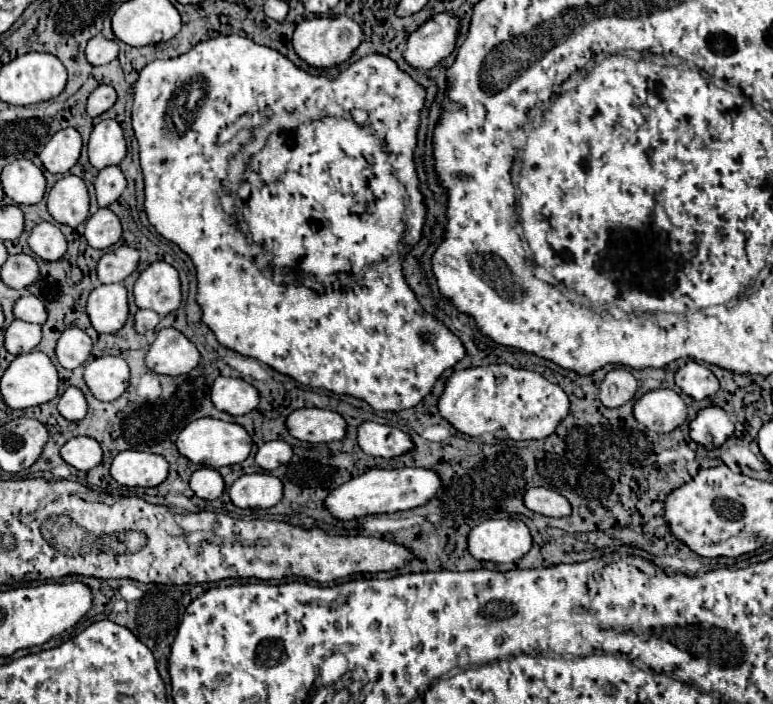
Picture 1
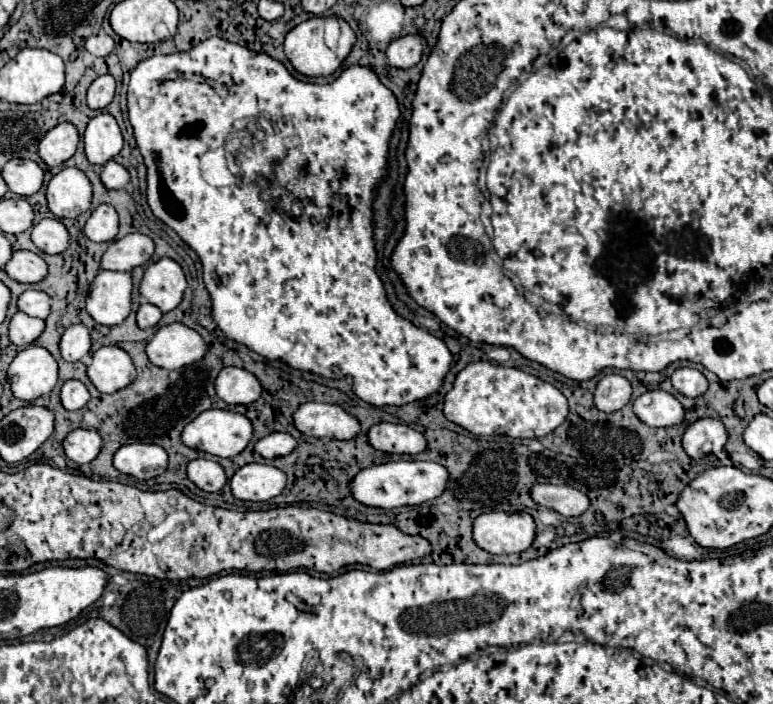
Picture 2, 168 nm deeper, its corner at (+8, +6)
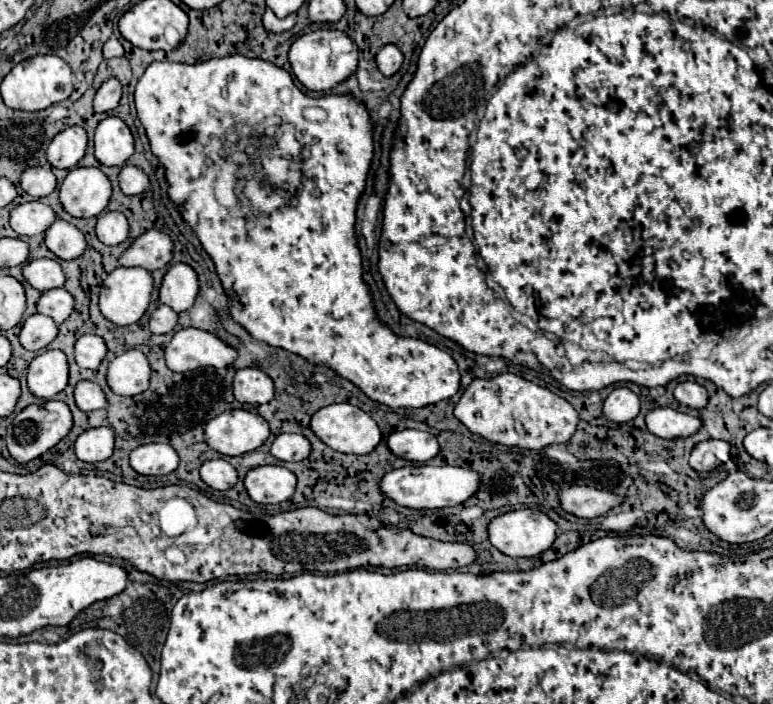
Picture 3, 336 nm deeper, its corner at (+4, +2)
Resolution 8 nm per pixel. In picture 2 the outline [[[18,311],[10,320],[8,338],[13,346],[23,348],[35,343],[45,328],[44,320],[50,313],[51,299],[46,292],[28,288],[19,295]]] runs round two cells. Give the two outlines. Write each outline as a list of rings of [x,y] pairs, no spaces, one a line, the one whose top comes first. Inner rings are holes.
[[[28,288],[19,296],[16,302],[18,311],[24,312],[27,316],[33,316],[33,318],[46,319],[51,308],[51,299],[46,292]]]
[[[17,311],[10,320],[8,338],[13,346],[23,348],[28,344],[35,343],[45,328],[45,319],[27,316],[22,311]]]

